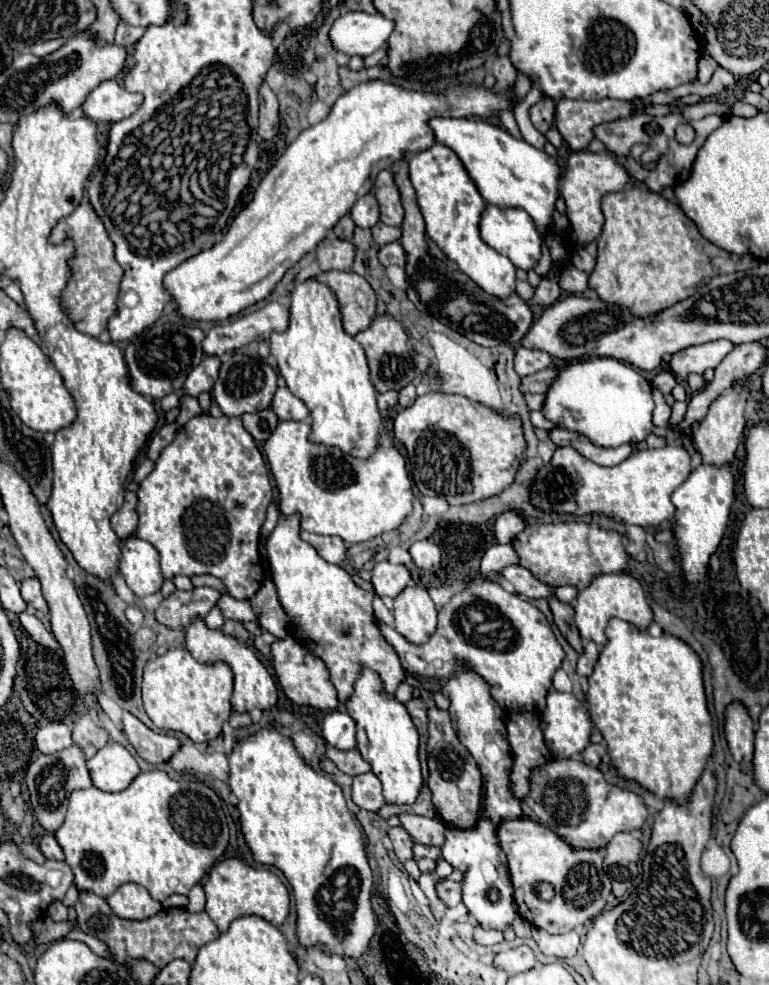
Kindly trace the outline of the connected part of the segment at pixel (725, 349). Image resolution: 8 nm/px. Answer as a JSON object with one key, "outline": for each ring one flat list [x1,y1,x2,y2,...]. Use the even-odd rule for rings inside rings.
{"outline":[[717,340,717,342,707,342,701,346,685,348,677,352,671,358,671,370,675,376,681,380,687,378,687,374,703,374,707,368,717,368,719,362,733,350,733,344,729,340]]}

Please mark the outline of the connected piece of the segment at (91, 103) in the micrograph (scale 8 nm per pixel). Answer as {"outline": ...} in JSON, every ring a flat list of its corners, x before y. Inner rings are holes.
{"outline":[[107,80,89,94,89,100,81,108,95,122,117,122,135,114,141,102,141,94,127,92,117,80]]}

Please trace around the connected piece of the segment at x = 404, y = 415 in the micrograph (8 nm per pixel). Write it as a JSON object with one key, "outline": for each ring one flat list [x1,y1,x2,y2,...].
{"outline":[[441,392,419,396,413,406,399,412,395,418,395,436,407,448,411,476,419,492,425,496,441,496,449,504,471,504,501,494,513,484,515,472,521,466,527,448,521,418,517,414,499,414,481,402]]}

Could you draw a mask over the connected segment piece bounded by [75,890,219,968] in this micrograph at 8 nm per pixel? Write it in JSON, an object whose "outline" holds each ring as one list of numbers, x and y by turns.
{"outline":[[81,890,79,900,75,902,75,910,77,910,79,928,89,936,95,936,95,938,107,942,119,964,121,964,121,960,127,960,129,956,145,956,145,960,149,960,161,968,177,958,183,958,189,964,195,964,199,948,203,944,219,938,217,926,205,912,191,914,185,908,165,908,147,920,123,920,113,914,113,910,105,902,105,898,99,898,93,892]]}

